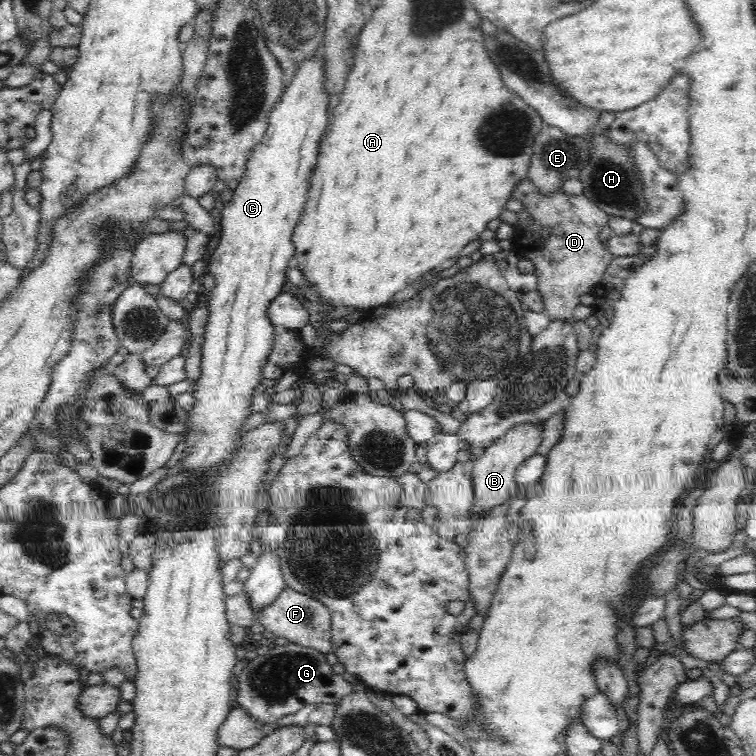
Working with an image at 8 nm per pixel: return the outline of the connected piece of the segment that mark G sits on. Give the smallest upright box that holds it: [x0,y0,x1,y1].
[230,643,354,724]

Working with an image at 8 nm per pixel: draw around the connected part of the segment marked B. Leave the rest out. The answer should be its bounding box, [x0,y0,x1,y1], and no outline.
[472,421,543,522]

